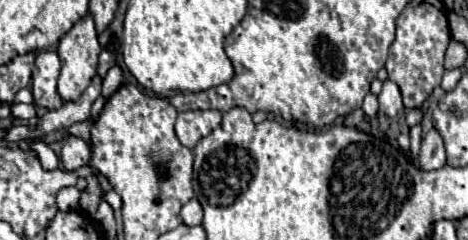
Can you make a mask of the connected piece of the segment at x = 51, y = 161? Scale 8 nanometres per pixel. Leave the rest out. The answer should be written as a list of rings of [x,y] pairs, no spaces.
[[[31,138],[27,140],[27,144],[29,144],[31,150],[37,152],[37,158],[41,160],[41,164],[43,164],[47,170],[59,168],[59,158],[55,156],[55,152],[53,152],[47,144],[43,144],[41,140],[31,140]]]

